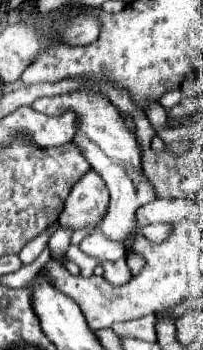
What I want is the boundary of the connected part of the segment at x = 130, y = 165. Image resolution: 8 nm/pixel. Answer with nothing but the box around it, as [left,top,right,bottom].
[32,93,172,257]

